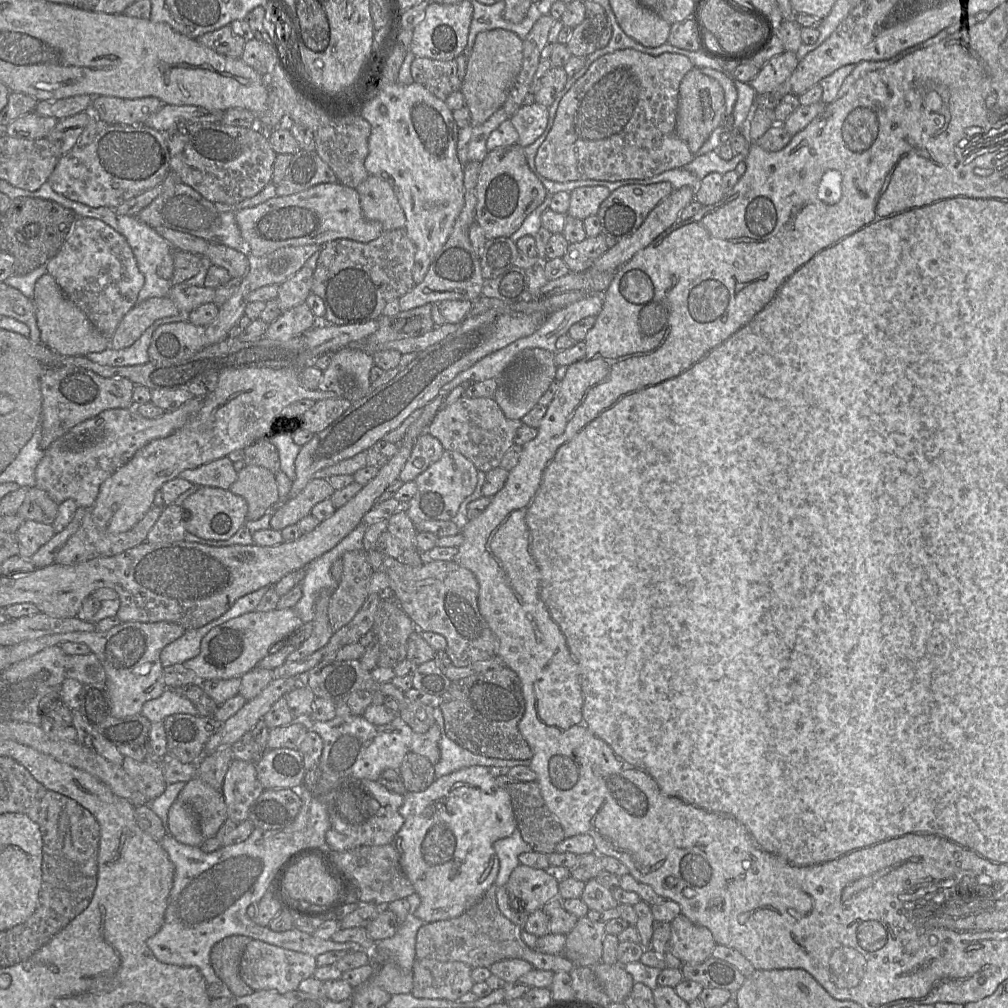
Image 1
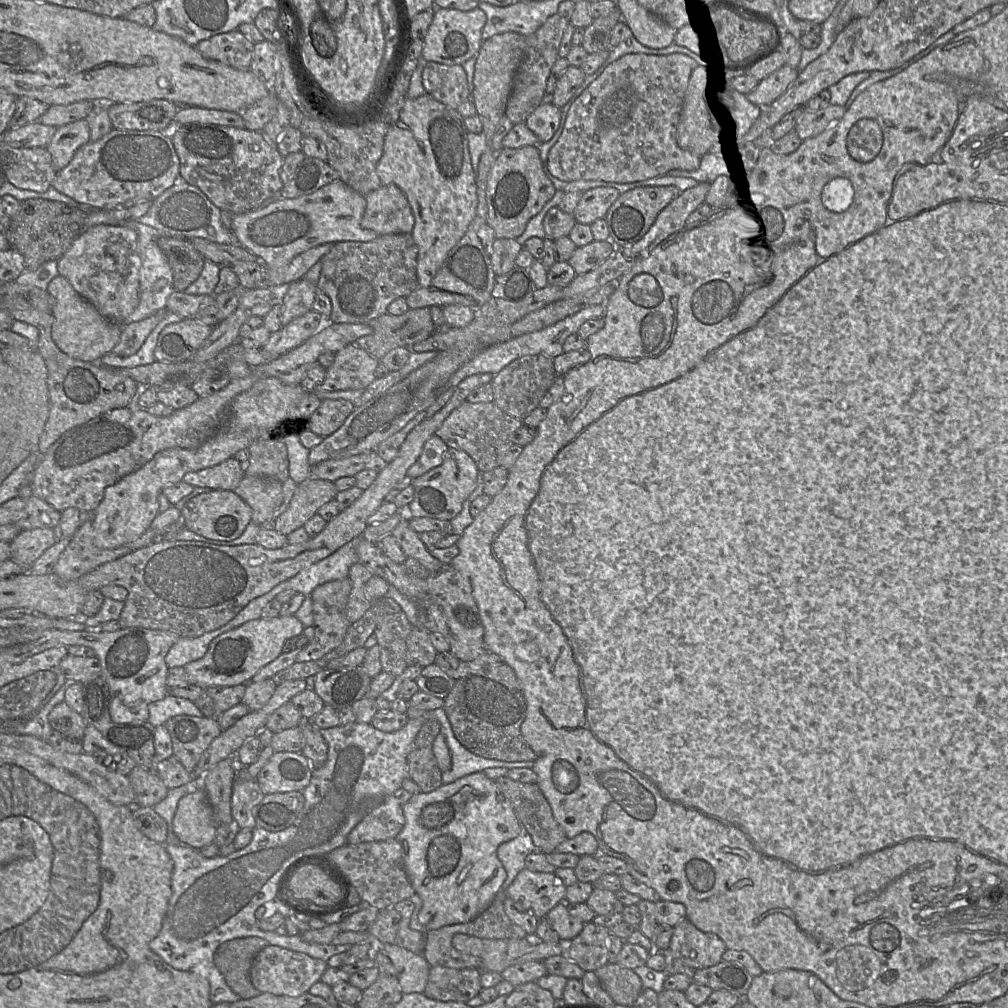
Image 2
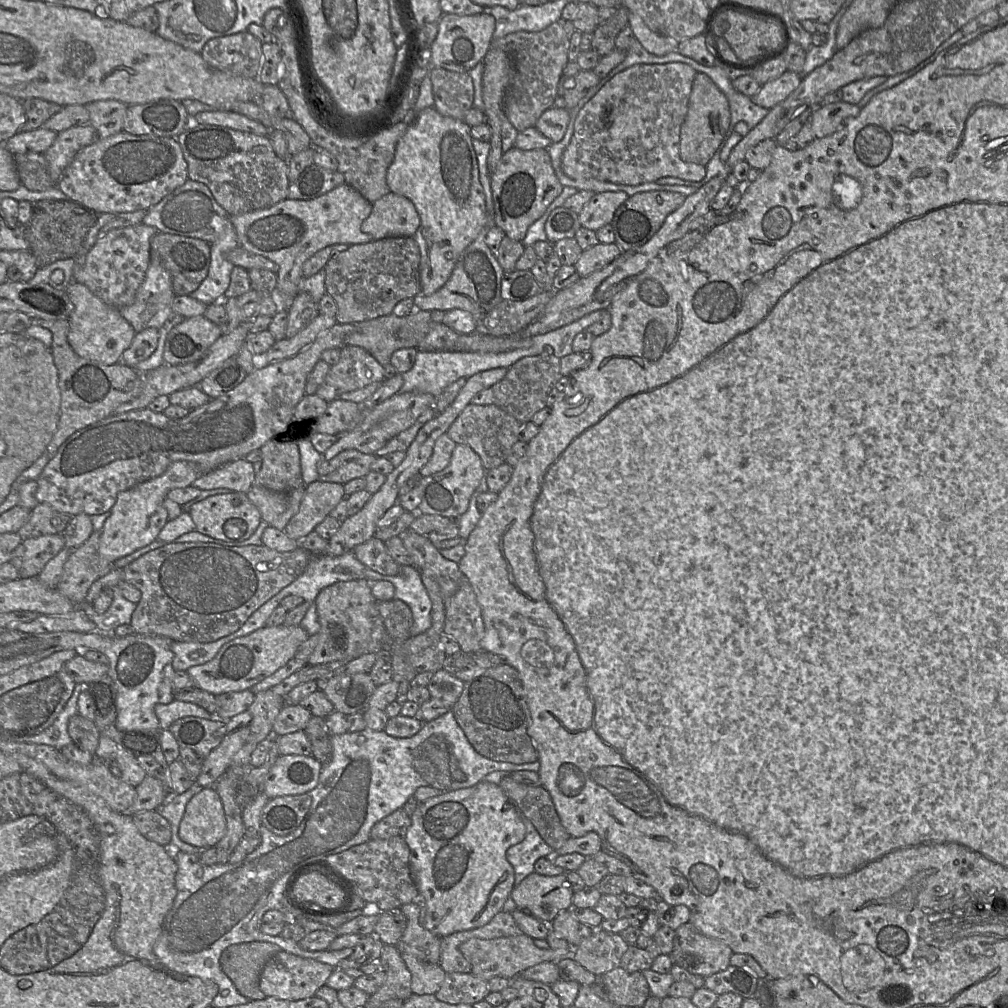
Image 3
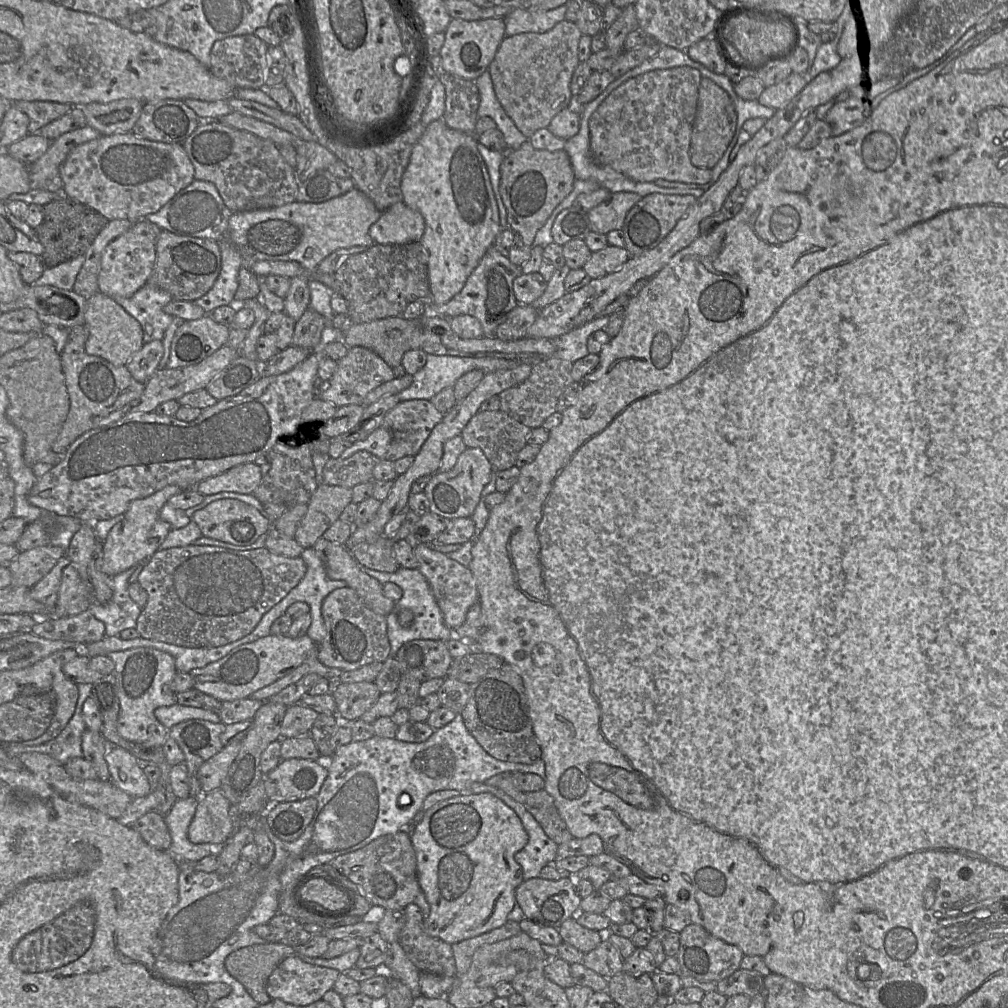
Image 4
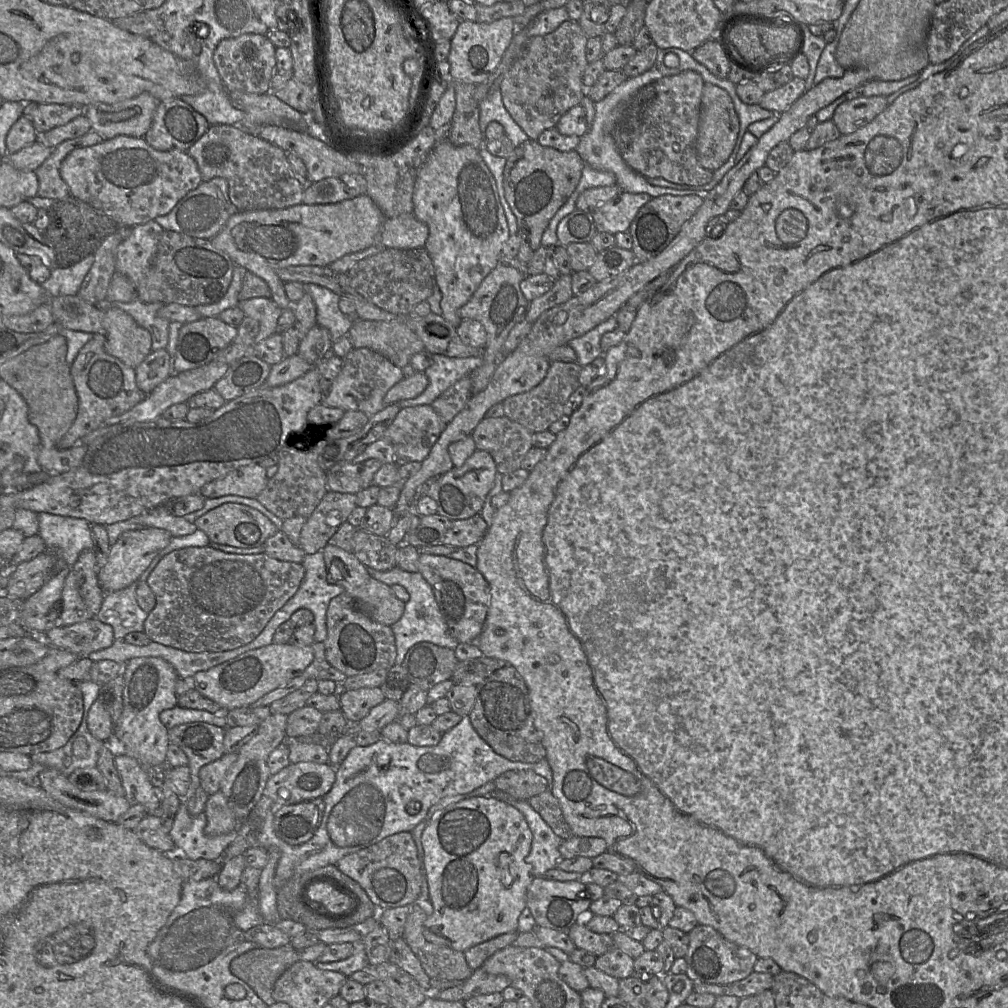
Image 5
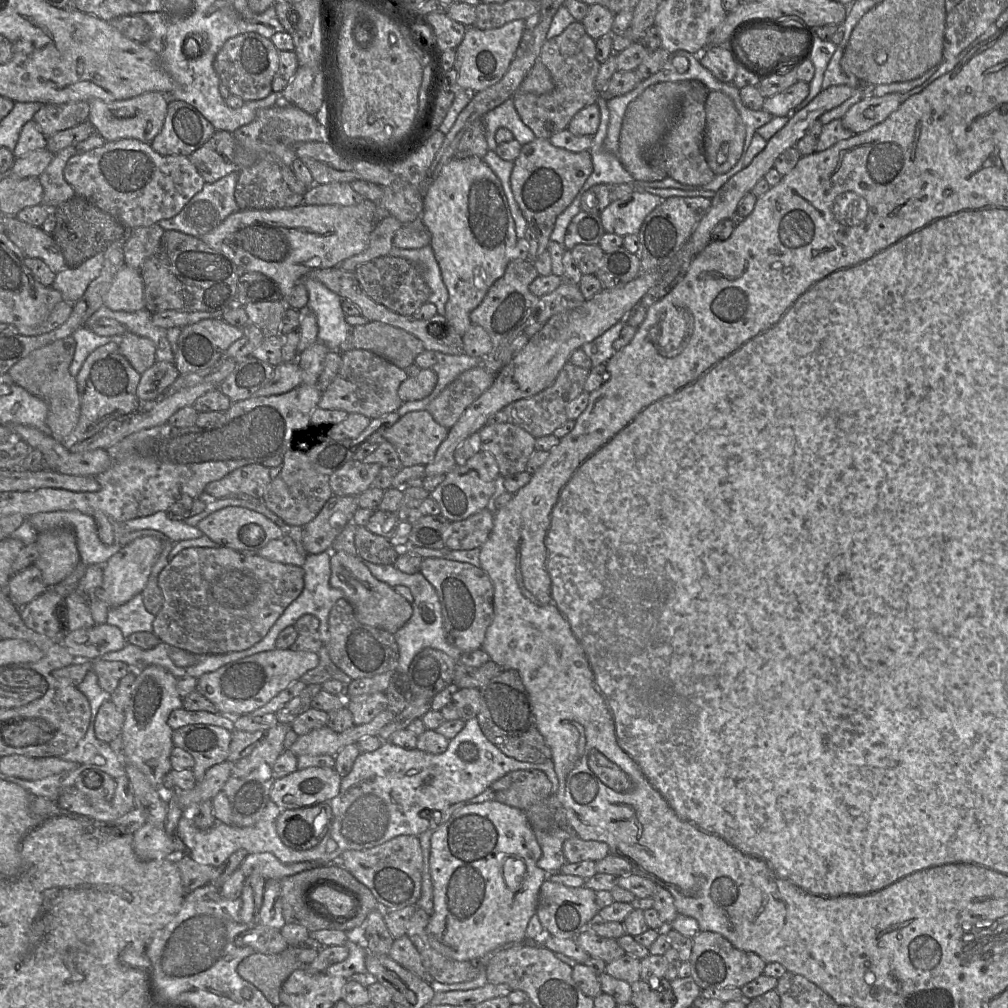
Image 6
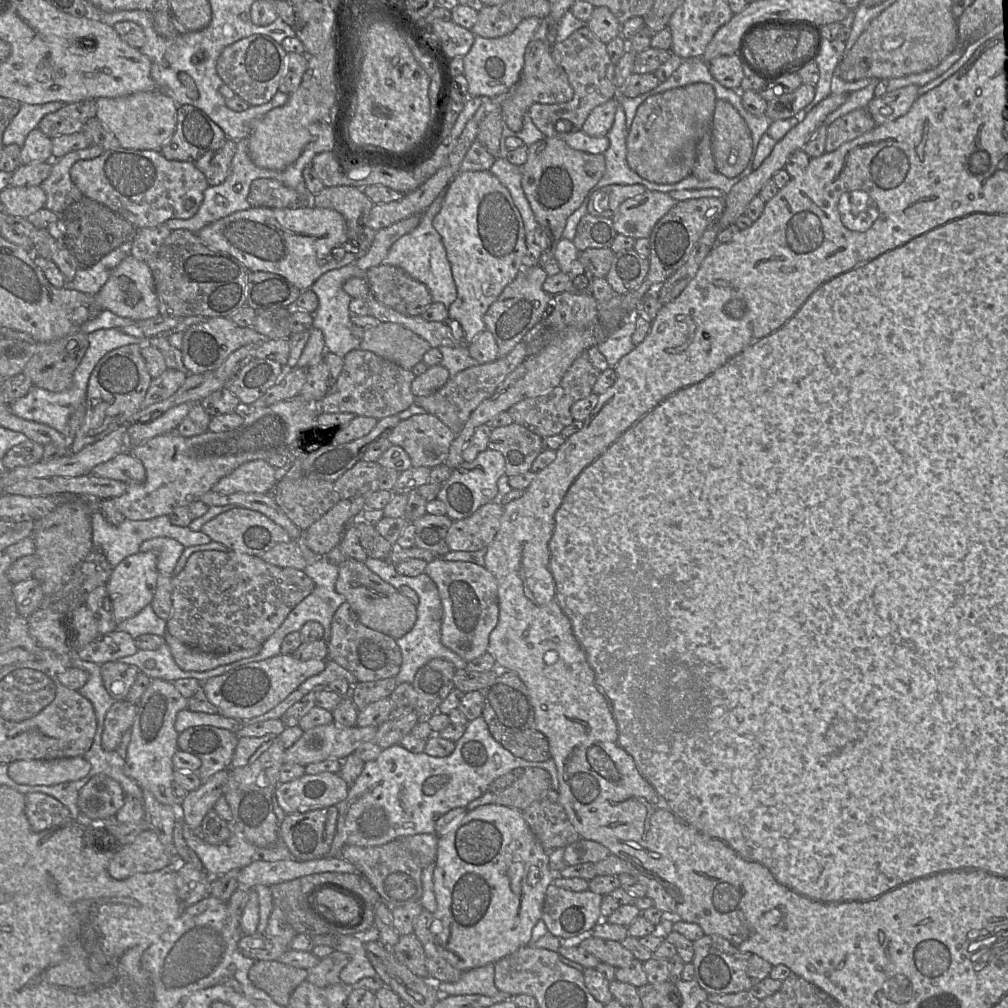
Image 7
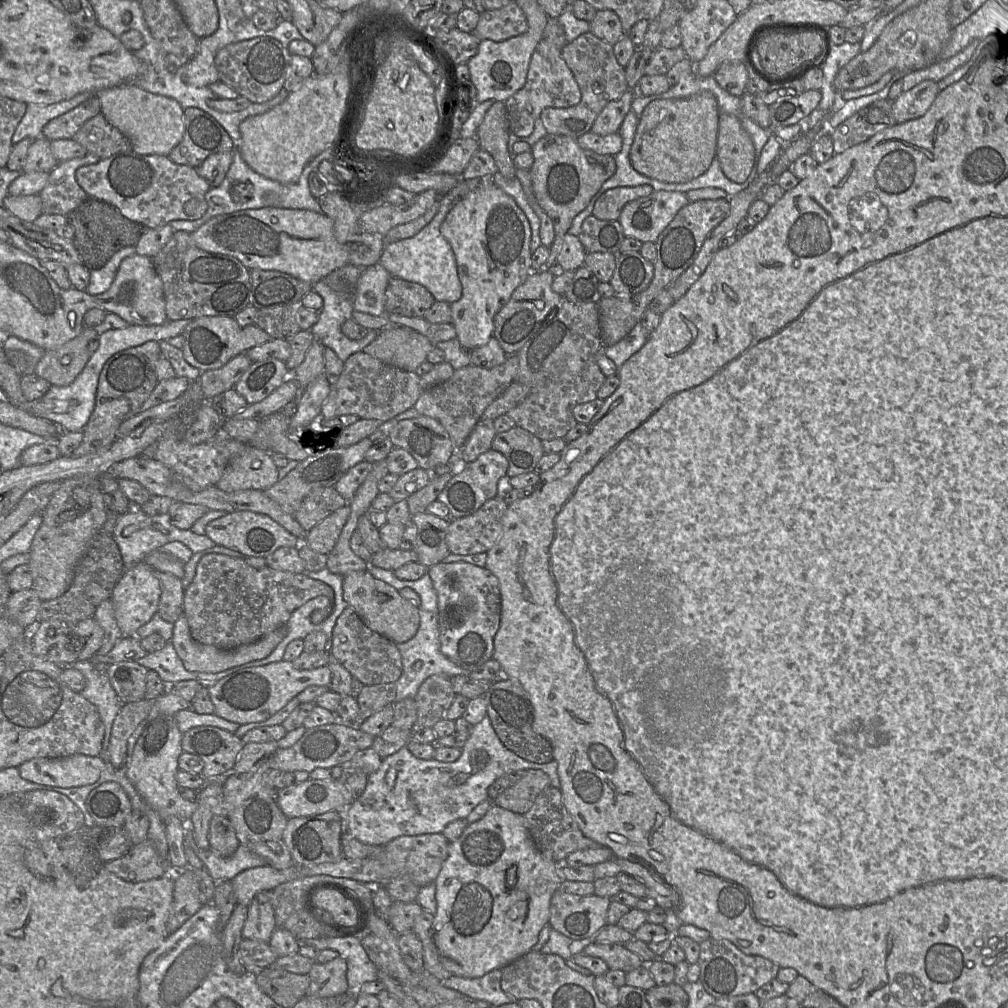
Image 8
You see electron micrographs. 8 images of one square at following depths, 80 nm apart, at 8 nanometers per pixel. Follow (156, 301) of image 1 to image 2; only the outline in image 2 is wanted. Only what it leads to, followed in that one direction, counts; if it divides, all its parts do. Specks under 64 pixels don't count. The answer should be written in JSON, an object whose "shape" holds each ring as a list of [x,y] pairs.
{"shape":[[[162,310],[157,312],[141,321],[131,322],[129,324],[123,324],[120,340],[118,344],[113,348],[112,352],[121,357],[128,357],[135,354],[143,345],[148,335],[153,331],[158,322],[164,317],[164,312],[167,310]]]}

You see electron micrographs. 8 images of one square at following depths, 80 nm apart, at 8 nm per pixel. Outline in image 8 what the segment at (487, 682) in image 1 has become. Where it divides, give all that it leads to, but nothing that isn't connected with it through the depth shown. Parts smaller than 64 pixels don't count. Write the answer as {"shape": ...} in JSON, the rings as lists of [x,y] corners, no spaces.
{"shape":[[[502,676],[492,681],[483,698],[487,706],[487,717],[506,748],[537,764],[548,763],[554,759],[551,743],[533,730],[533,706],[528,693],[517,680]]]}

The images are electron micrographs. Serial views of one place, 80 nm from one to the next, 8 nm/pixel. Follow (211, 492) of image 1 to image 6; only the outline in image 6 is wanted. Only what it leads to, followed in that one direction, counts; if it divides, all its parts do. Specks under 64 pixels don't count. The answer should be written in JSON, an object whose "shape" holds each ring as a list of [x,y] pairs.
{"shape":[[[228,506],[211,513],[198,523],[197,528],[219,546],[235,551],[259,551],[271,540],[286,534],[283,528],[263,514],[239,506]]]}

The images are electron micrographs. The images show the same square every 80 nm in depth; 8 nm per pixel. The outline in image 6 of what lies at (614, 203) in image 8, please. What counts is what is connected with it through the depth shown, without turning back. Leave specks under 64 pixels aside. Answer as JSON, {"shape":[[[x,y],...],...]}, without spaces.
{"shape":[[[598,184],[581,197],[581,210],[599,215],[609,204],[636,191],[631,184]]]}

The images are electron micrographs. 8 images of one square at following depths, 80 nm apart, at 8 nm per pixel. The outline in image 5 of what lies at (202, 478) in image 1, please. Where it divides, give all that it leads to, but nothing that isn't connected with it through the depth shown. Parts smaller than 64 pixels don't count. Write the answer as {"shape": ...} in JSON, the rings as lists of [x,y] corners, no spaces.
{"shape":[[[259,464],[241,466],[222,478],[203,485],[200,494],[204,498],[218,498],[226,495],[237,495],[256,498],[268,482],[266,468]]]}

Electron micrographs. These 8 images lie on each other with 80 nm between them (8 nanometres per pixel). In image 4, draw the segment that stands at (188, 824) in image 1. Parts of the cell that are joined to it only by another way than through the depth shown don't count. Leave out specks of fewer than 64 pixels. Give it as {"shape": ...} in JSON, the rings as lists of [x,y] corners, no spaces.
{"shape":[[[221,789],[203,793],[198,800],[188,838],[194,844],[223,845],[235,830],[235,810]]]}

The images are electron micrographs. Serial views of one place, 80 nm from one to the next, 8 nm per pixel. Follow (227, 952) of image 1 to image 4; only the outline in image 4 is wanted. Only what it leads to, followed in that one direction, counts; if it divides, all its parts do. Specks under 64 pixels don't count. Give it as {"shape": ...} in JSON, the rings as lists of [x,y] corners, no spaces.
{"shape":[[[283,942],[255,943],[251,946],[232,951],[225,960],[225,967],[230,976],[241,983],[259,1005],[263,1005],[271,1000],[266,992],[266,985],[270,975],[284,959],[292,955],[297,955],[294,947]]]}

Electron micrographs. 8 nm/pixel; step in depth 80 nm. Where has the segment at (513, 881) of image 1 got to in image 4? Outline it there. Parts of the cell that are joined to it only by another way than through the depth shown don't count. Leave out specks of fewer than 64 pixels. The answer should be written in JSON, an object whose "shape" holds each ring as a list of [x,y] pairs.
{"shape":[[[574,876],[559,880],[541,877],[524,880],[517,887],[515,898],[527,919],[554,928],[575,917],[582,899],[575,890]]]}

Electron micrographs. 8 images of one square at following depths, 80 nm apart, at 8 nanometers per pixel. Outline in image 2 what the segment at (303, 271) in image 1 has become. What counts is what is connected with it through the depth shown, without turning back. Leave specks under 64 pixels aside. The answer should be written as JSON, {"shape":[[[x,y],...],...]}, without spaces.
{"shape":[[[304,278],[282,290],[282,326],[312,310],[316,290],[316,285]]]}

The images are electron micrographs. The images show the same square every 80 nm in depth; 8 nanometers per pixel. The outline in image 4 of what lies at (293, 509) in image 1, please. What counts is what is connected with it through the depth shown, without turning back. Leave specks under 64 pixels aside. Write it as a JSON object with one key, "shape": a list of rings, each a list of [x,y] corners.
{"shape":[[[319,485],[307,505],[306,515],[296,530],[294,540],[304,549],[313,548],[351,502],[352,489]]]}

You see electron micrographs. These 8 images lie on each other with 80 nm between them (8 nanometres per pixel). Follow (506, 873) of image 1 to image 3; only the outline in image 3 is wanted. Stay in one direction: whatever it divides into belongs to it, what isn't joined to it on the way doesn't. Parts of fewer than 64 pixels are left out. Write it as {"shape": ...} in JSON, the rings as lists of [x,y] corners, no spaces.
{"shape":[[[519,814],[526,828],[526,836],[506,852],[506,858],[514,868],[515,885],[534,872],[534,864],[539,858],[552,857],[554,853],[554,849],[542,839],[531,821]]]}

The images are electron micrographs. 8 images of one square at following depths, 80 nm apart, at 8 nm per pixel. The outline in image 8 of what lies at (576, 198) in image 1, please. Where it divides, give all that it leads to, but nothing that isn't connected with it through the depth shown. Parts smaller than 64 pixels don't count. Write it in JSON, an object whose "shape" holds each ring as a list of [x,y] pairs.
{"shape":[[[654,191],[627,203],[618,222],[626,237],[655,242],[660,233],[690,200],[680,191]]]}

